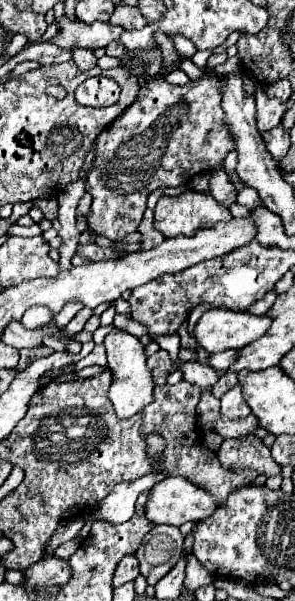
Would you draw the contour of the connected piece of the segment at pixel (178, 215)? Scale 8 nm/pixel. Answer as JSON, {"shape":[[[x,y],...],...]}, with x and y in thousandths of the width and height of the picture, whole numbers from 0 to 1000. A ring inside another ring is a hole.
{"shape":[[[624,319],[597,329],[549,326],[522,349],[522,379],[569,393],[658,393],[678,379],[712,379],[746,366],[780,366],[766,343],[725,336],[692,319]]]}

